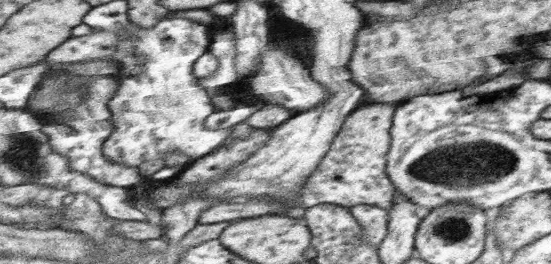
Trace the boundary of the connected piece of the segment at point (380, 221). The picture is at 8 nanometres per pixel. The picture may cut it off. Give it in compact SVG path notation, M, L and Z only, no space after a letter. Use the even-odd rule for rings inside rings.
M372 205L355 206L349 209L349 213L362 226L362 238L370 244L382 245L382 241L390 233L389 211L382 207Z

